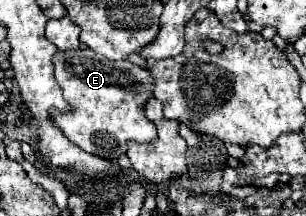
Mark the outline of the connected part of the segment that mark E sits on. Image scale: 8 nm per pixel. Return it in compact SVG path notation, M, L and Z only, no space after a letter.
M90 48L64 50L64 52L56 52L54 56L54 78L64 92L64 100L72 106L70 112L54 110L52 114L54 124L64 132L64 136L70 142L78 144L82 150L106 160L118 160L124 154L128 142L146 144L156 140L156 126L144 116L144 106L152 98L152 90L154 90L154 78L148 70L128 64L126 60L108 60L106 56L96 54Z

